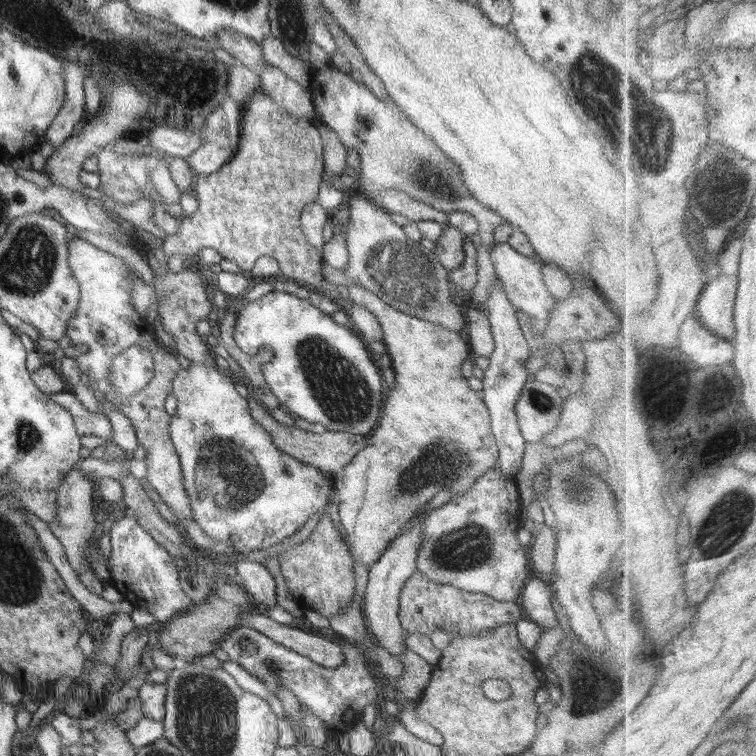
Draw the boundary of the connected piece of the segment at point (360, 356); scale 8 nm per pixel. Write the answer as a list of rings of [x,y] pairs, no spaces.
[[[276,290],[263,294],[237,312],[232,335],[242,352],[255,359],[266,346],[272,349],[272,360],[263,363],[261,370],[280,406],[295,418],[313,423],[317,429],[336,433],[368,436],[376,428],[383,404],[384,380],[380,368],[370,358],[366,342],[355,330],[334,322],[330,314],[322,312],[308,299]]]

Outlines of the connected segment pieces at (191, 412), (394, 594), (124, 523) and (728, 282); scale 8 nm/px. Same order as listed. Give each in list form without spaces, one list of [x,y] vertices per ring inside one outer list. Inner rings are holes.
[[[196,362],[181,368],[172,382],[178,412],[170,420],[169,436],[181,462],[193,520],[210,537],[247,554],[282,542],[300,530],[310,514],[326,509],[334,493],[334,476],[278,450],[269,433],[251,416],[247,398],[235,390],[234,378],[217,366]]]
[[[422,521],[395,537],[378,562],[369,566],[367,589],[364,592],[364,613],[369,622],[367,628],[370,628],[376,641],[396,660],[399,660],[406,647],[405,640],[409,637],[398,618],[399,596],[407,578],[417,571],[416,558],[420,544],[422,544]]]
[[[130,514],[114,522],[109,537],[112,545],[112,554],[107,557],[109,563],[106,563],[109,577],[98,576],[102,584],[106,582],[114,586],[133,607],[146,609],[161,623],[194,605],[192,598],[182,590],[174,557],[158,544],[135,516]]]
[[[720,274],[707,281],[704,293],[698,302],[697,316],[722,338],[736,336],[736,309],[741,277]]]

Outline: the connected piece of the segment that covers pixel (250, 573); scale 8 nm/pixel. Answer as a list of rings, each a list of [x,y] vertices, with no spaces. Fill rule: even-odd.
[[[246,558],[235,565],[240,584],[254,597],[260,608],[277,603],[276,580],[265,565]]]

